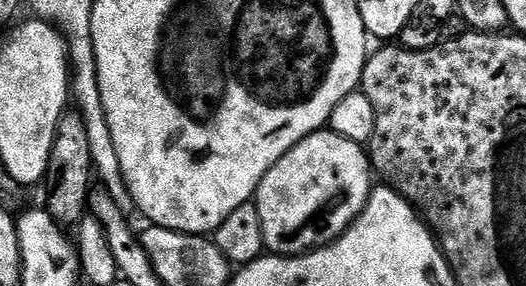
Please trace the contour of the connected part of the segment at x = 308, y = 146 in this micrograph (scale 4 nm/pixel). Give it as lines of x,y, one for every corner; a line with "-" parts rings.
331,130
312,132
263,178
255,203
265,247
279,256
304,256
333,243
365,209
371,191
371,165
366,149

